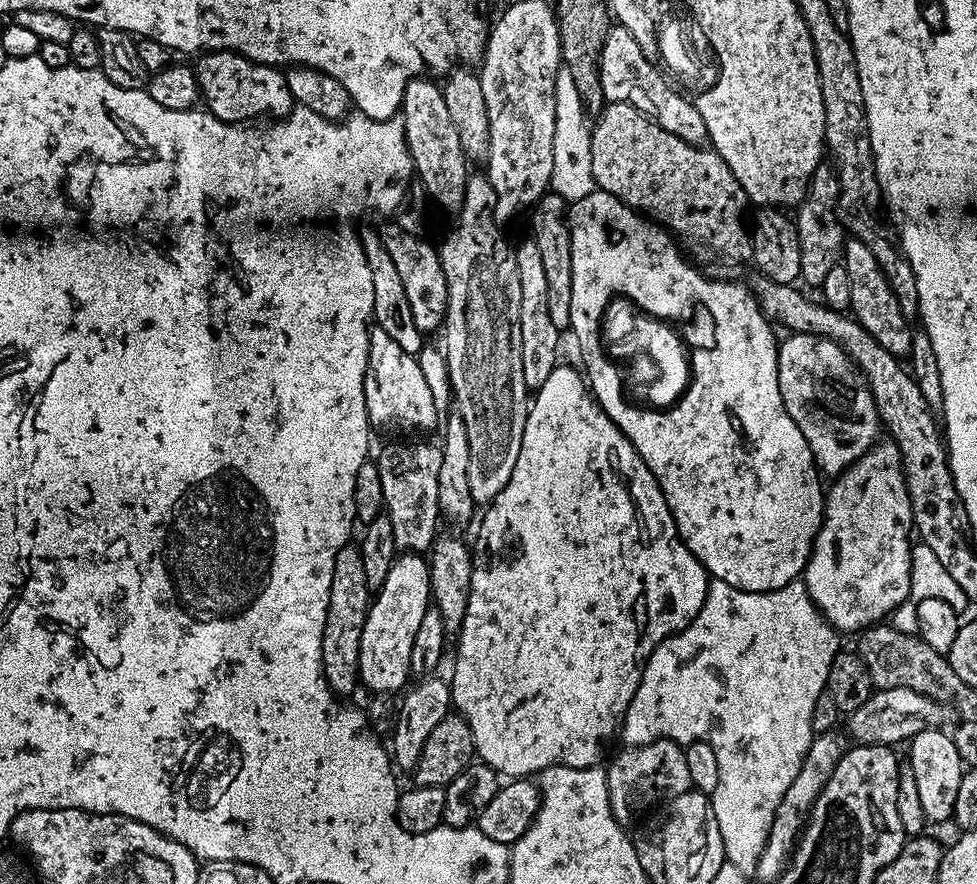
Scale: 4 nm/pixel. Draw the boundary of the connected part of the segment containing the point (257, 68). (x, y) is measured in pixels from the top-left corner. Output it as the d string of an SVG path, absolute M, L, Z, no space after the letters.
M208 50L194 64L196 82L200 87L203 107L227 124L248 122L251 116L265 112L268 118L288 116L294 107L284 72L271 64L259 64L237 52Z

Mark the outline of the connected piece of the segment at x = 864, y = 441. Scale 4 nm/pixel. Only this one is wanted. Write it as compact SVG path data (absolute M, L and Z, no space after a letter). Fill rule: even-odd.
M801 332L788 334L785 337L776 354L778 386L784 409L786 414L790 414L790 418L794 418L798 430L802 430L817 469L824 474L829 472L829 477L835 478L848 469L855 460L862 458L864 452L877 443L881 435L879 432L882 432L882 425L880 415L876 413L872 389L868 387L864 373L853 366L852 360L833 340Z

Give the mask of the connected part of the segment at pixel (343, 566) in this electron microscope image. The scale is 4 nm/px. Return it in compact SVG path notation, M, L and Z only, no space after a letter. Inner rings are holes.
M352 542L343 544L334 558L334 578L330 578L330 602L326 606L326 622L320 630L320 662L324 667L324 677L340 698L350 695L360 684L362 626L366 626L369 603L370 589L366 582L366 570L362 570L360 549Z

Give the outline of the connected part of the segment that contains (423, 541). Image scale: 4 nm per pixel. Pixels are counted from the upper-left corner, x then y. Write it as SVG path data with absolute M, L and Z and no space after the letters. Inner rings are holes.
M388 444L380 452L378 467L382 478L384 512L394 529L394 542L404 554L424 554L437 539L436 520L441 519L438 506L438 466L442 466L440 444Z

